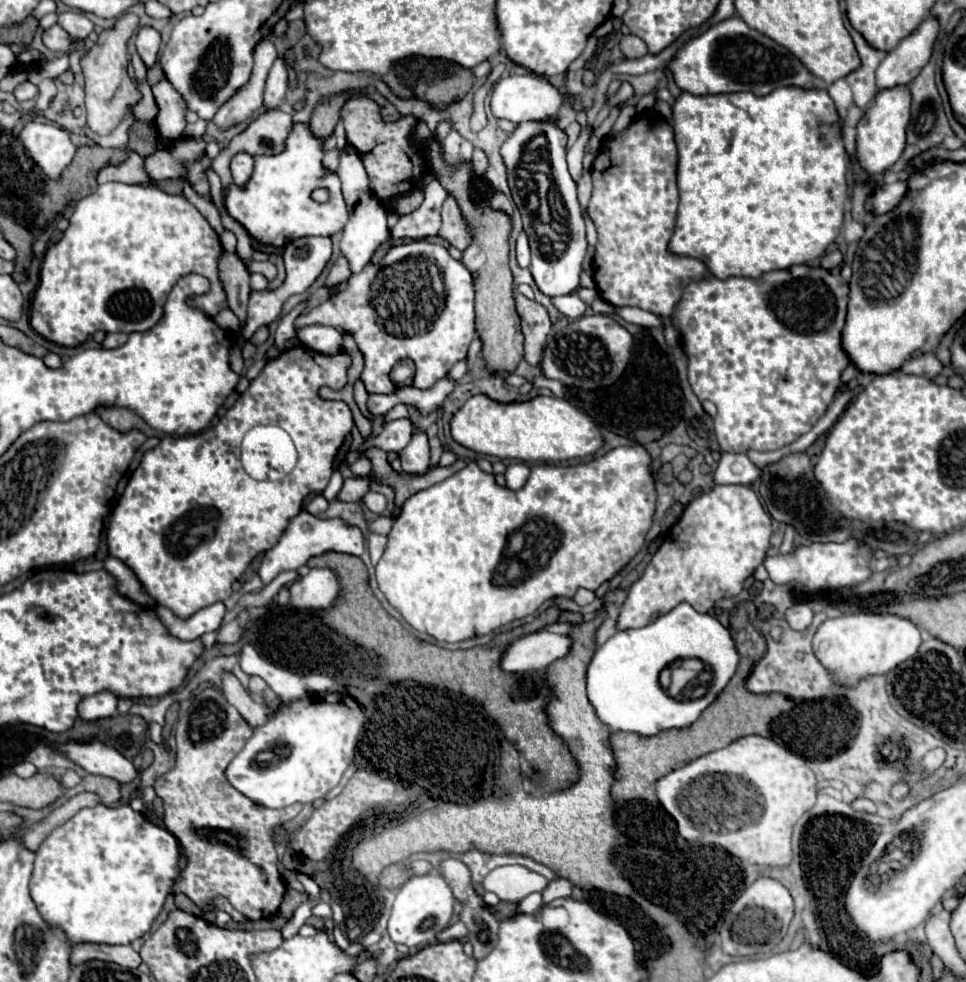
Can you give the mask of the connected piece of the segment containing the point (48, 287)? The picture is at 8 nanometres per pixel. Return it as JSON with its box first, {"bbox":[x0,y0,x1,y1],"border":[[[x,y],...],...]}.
{"bbox":[31,183,227,347],"border":[[[103,183],[95,193],[75,203],[75,211],[69,219],[69,227],[61,241],[47,249],[41,267],[41,283],[33,297],[31,327],[63,347],[77,347],[85,343],[95,331],[147,331],[163,315],[163,305],[179,277],[199,273],[211,281],[211,291],[190,297],[188,304],[215,317],[221,309],[227,309],[227,295],[219,279],[219,257],[223,253],[219,235],[207,223],[207,219],[191,205],[183,195],[169,195],[157,187],[125,185],[125,183]]]}

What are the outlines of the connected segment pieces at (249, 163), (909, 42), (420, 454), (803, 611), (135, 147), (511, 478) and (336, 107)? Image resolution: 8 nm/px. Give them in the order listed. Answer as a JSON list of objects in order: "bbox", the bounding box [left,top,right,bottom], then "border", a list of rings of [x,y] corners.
[{"bbox":[231,153,253,189],"border":[[[237,153],[231,159],[231,173],[233,173],[233,181],[237,183],[237,187],[245,189],[251,173],[253,173],[253,157],[245,155],[245,153]]]},{"bbox":[875,19,937,91],"border":[[[925,19],[915,33],[911,33],[895,49],[891,49],[875,71],[877,89],[883,91],[897,85],[909,85],[929,61],[937,31],[937,19]]]},{"bbox":[399,431,429,475],"border":[[[417,431],[413,433],[411,441],[407,447],[399,451],[401,467],[405,473],[411,475],[423,475],[429,469],[429,443],[427,443],[427,433]]]},{"bbox":[785,603,813,631],"border":[[[797,603],[785,611],[785,621],[795,631],[805,631],[811,625],[811,619],[813,619],[813,611],[809,609],[807,603]]]},{"bbox":[129,121,157,157],"border":[[[147,121],[133,123],[129,137],[131,137],[129,151],[137,151],[141,157],[149,157],[157,151],[157,137],[151,123]]]},{"bbox":[505,463,529,491],"border":[[[513,463],[507,467],[505,479],[507,479],[507,487],[511,487],[513,491],[521,489],[529,479],[529,467],[523,463]]]},{"bbox":[311,93,347,141],"border":[[[347,93],[343,95],[337,95],[337,97],[331,97],[327,103],[321,103],[315,113],[313,113],[313,119],[311,119],[311,133],[325,141],[331,137],[331,133],[335,131],[335,125],[339,121],[339,111],[343,107],[343,101],[347,99]]]}]

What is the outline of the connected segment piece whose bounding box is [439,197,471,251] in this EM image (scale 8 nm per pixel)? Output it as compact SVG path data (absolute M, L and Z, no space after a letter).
M447 197L447 201L443 203L443 225L439 229L439 237L449 241L453 247L457 247L459 251L463 251L469 245L469 231L467 231L467 223L461 217L461 211L455 203L453 197Z

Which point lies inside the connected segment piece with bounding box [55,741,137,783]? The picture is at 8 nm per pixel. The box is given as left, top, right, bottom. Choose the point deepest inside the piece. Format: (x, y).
(95, 757)

